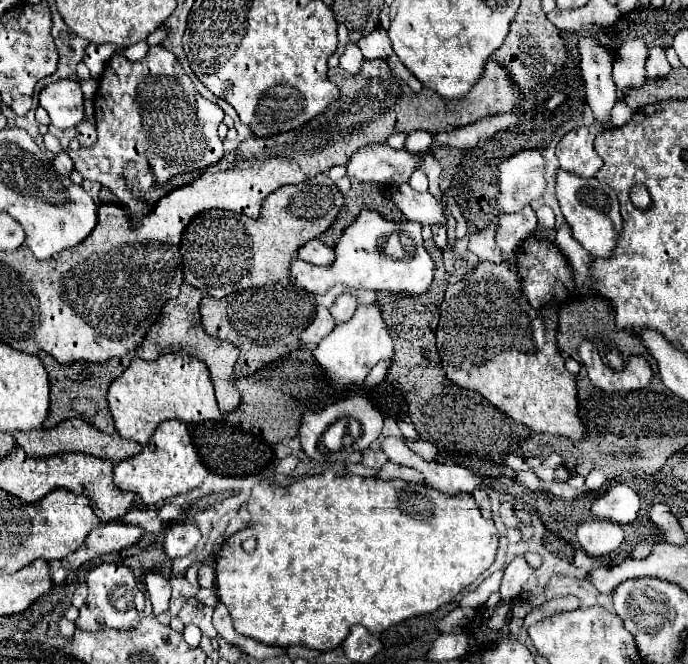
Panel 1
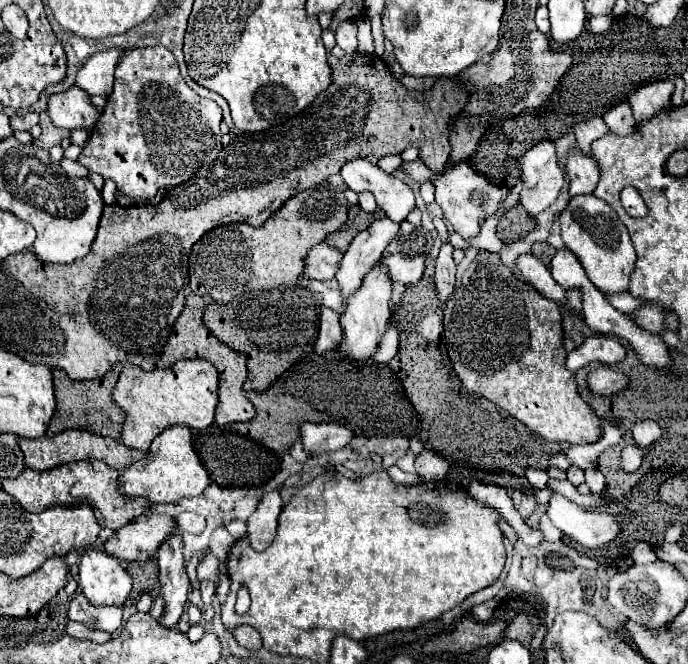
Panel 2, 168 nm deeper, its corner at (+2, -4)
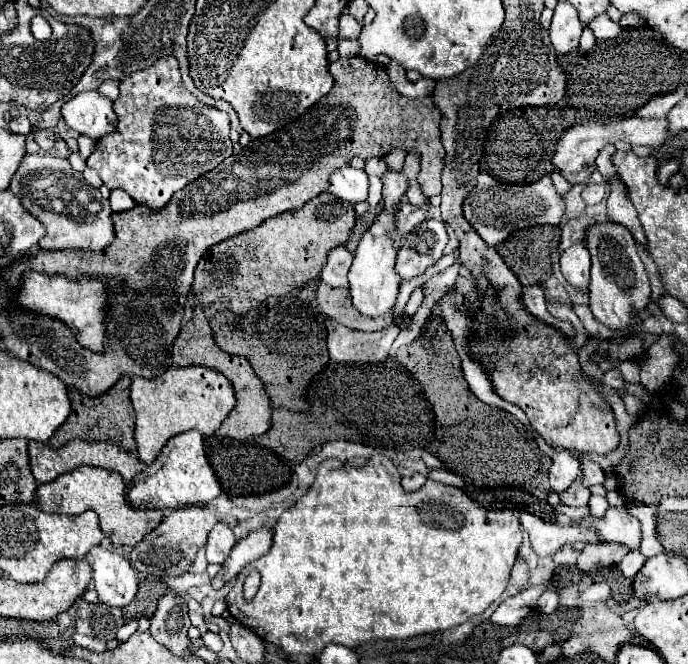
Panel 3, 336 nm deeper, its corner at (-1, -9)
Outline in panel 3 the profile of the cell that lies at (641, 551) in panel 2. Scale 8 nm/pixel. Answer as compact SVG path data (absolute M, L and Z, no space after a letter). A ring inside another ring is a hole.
M609 508L605 516L585 516L577 522L581 528L595 528L601 542L617 542L625 544L631 550L641 546L641 526L635 516L631 516L625 508Z

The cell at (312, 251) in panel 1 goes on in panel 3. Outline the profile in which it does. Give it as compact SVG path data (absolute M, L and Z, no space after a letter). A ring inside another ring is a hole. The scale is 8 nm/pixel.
M337 246L335 250L331 250L331 254L327 256L327 264L321 270L321 280L333 288L343 288L347 290L347 272L351 266L351 252L345 246Z

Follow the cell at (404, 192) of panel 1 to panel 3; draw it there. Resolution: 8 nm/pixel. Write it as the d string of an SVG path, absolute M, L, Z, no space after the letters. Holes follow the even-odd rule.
M341 168L331 176L329 192L349 204L365 202L369 194L369 176L361 168Z

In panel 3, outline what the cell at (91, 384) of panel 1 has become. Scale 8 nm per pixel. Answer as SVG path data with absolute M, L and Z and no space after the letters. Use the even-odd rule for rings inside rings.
M121 376L119 382L107 390L107 394L99 394L99 398L87 398L83 394L79 394L73 386L67 390L69 392L69 400L71 400L71 414L69 418L55 430L55 434L49 440L51 448L59 448L63 444L67 444L69 440L103 440L103 442L111 442L127 452L135 454L135 440L133 440L133 428L135 428L135 410L131 406L129 400L129 384L131 378L129 376Z

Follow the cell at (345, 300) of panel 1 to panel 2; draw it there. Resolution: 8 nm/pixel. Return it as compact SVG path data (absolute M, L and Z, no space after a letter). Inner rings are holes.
M384 217L374 221L368 229L354 237L348 251L342 257L342 267L336 273L344 297L350 297L360 287L364 273L368 273L370 265L382 257L384 249L398 235L398 231L400 225Z

